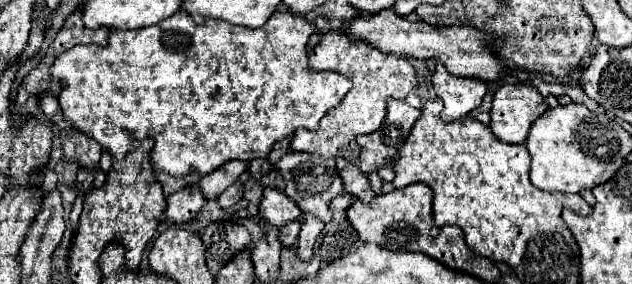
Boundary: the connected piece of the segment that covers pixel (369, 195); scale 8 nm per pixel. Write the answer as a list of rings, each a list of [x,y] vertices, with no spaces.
[[[336,160],[336,168],[344,182],[346,194],[350,194],[352,198],[362,200],[362,202],[372,202],[376,198],[376,192],[370,188],[366,174],[356,164],[352,164],[348,160]]]

